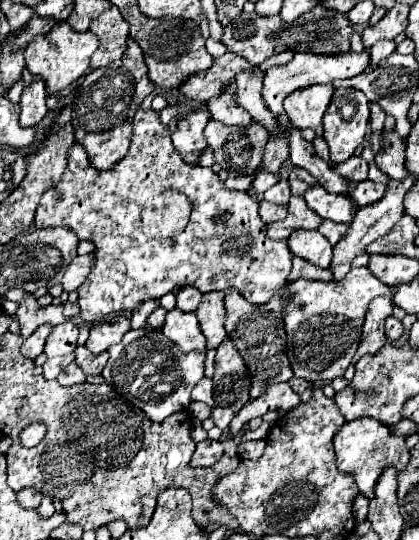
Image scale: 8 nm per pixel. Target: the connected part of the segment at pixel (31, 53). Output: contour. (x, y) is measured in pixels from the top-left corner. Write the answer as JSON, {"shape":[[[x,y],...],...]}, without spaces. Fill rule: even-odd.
{"shape":[[[57,22],[47,34],[35,36],[25,46],[23,52],[25,52],[27,70],[31,74],[41,76],[43,82],[47,84],[49,92],[55,94],[85,74],[85,70],[89,68],[89,58],[97,50],[97,46],[99,46],[99,40],[93,32],[89,32],[89,30],[87,32],[75,32],[67,22]]]}

